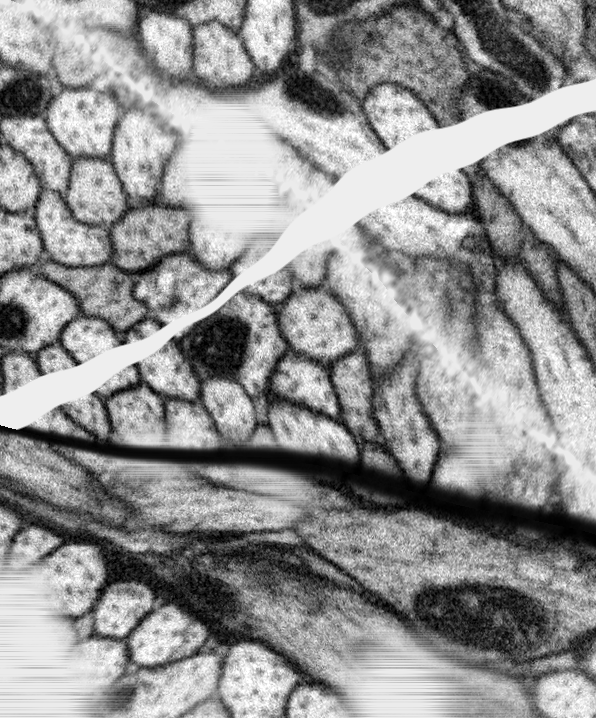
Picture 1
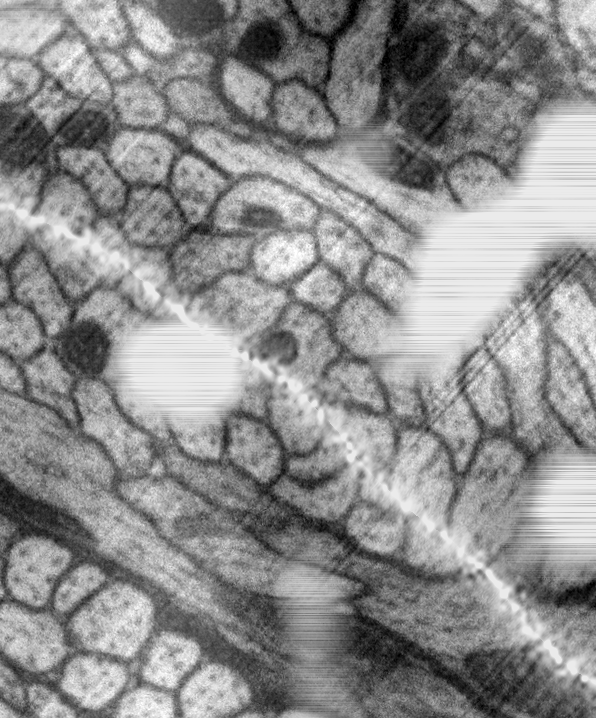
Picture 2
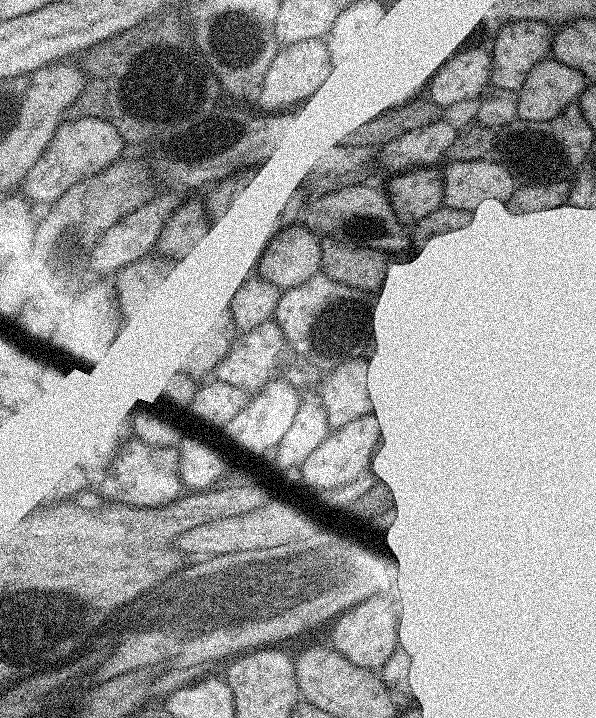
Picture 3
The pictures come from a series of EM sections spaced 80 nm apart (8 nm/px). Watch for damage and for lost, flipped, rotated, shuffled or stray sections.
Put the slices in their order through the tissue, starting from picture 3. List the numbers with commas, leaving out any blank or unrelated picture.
3, 2, 1

